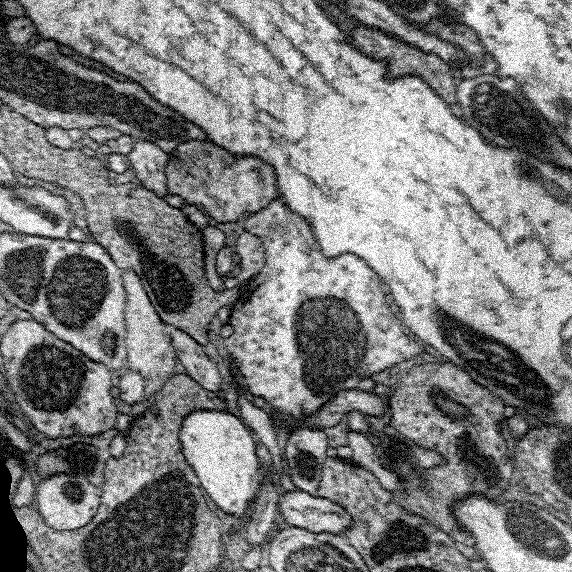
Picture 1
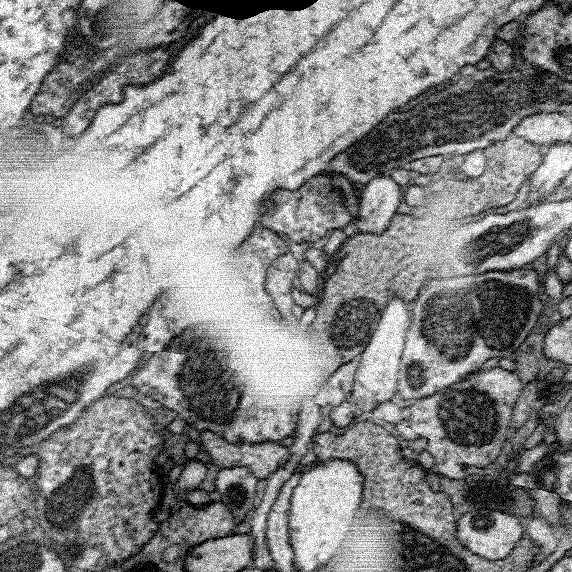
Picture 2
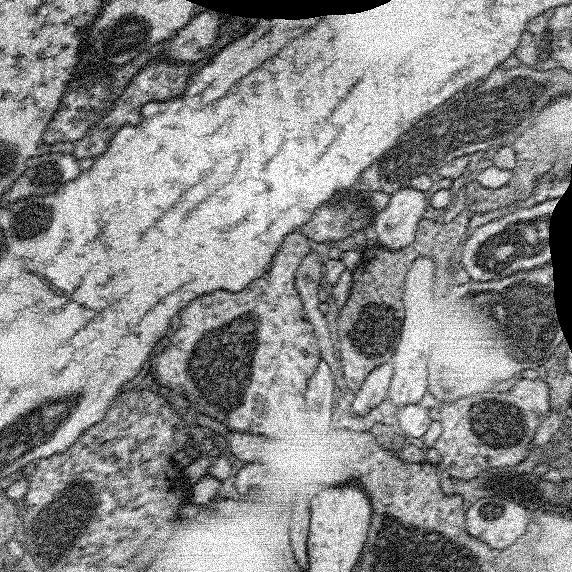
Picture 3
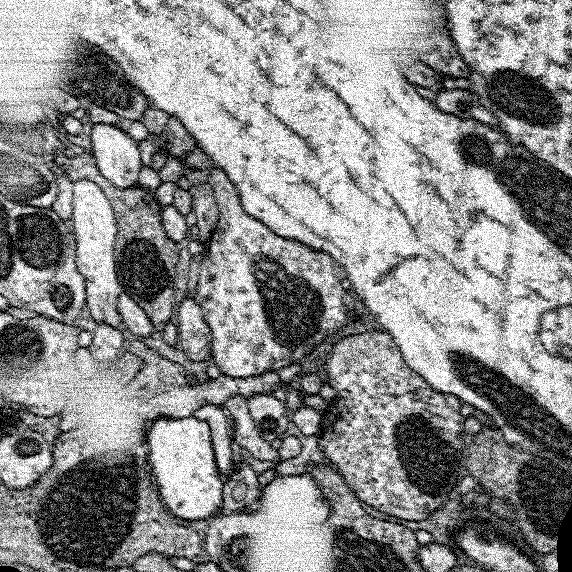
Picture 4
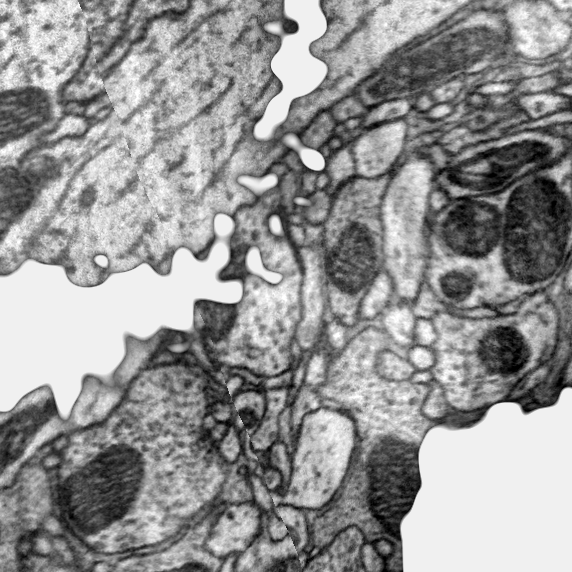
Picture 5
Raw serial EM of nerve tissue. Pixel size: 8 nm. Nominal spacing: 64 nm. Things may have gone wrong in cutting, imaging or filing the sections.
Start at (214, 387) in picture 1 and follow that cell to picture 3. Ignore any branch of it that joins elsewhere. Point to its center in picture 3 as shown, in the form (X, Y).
(375, 388)

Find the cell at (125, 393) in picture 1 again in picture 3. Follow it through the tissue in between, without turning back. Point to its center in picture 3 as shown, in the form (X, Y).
(414, 421)

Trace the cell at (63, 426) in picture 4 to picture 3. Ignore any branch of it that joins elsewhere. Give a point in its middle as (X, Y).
(446, 481)

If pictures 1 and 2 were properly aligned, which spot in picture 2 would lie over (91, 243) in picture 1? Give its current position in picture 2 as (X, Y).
(439, 280)

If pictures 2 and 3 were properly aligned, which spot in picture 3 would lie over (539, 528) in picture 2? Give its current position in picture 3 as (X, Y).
(553, 511)

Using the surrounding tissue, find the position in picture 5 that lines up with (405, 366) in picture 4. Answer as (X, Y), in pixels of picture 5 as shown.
(128, 397)

